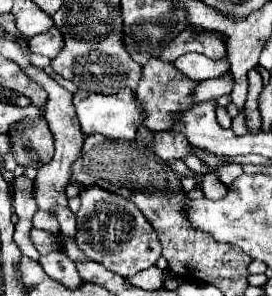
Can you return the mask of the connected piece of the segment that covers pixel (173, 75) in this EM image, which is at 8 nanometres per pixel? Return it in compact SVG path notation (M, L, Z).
M151 58L143 66L143 78L137 88L137 98L145 106L145 126L153 132L163 132L175 126L175 114L189 110L195 104L193 90L197 82L187 78L183 72L179 72L173 62L165 62L161 58Z

